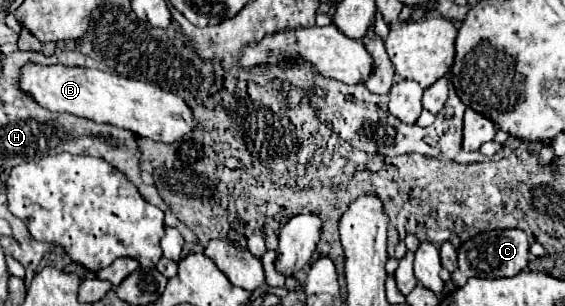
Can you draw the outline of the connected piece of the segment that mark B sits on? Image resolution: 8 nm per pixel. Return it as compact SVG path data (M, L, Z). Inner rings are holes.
M27 63L19 69L17 87L49 111L71 113L75 117L91 119L95 123L109 123L121 129L129 129L139 137L161 143L175 143L197 125L191 109L181 97L155 85L101 69Z

